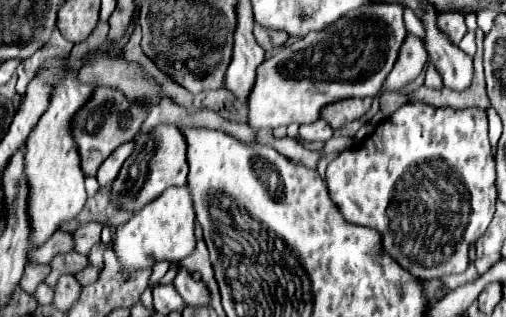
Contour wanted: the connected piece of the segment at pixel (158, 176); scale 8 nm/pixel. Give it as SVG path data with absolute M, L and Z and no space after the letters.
M159 124L149 132L139 132L135 138L135 150L131 156L139 156L139 168L127 164L121 168L117 180L113 182L113 198L121 208L139 212L147 202L155 200L163 190L171 186L185 186L187 182L187 142L183 142L183 132L173 124Z

